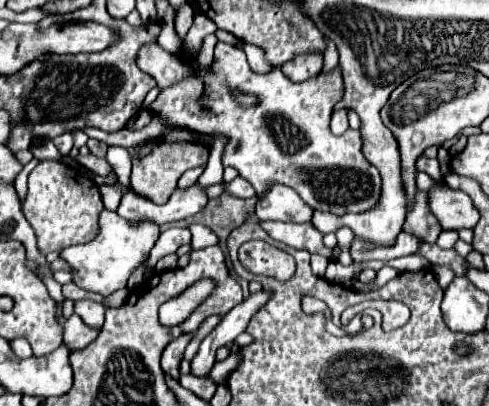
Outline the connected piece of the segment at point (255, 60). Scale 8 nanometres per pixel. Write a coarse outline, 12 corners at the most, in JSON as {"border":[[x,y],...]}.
{"border":[[238,43],[246,53],[254,71],[270,71],[272,67],[264,59],[264,51]]}

